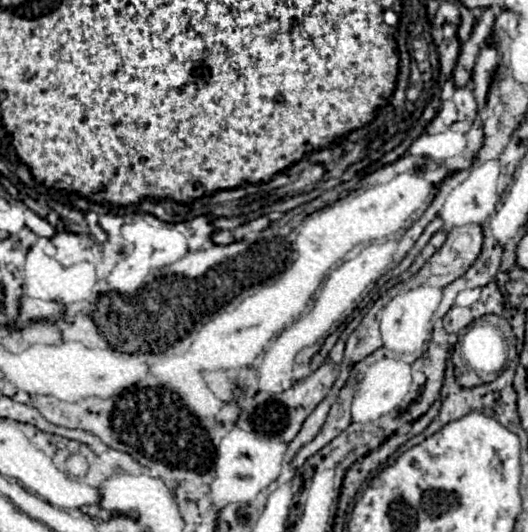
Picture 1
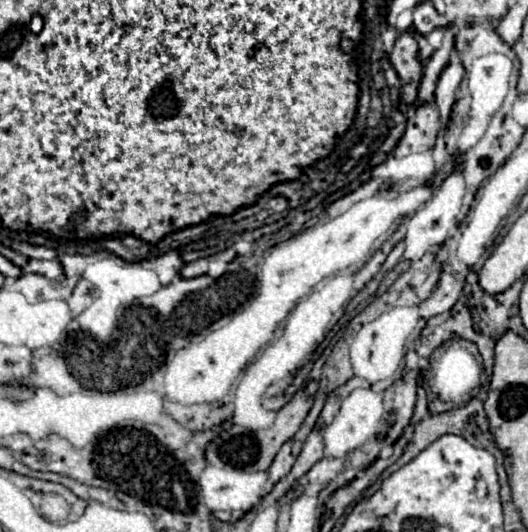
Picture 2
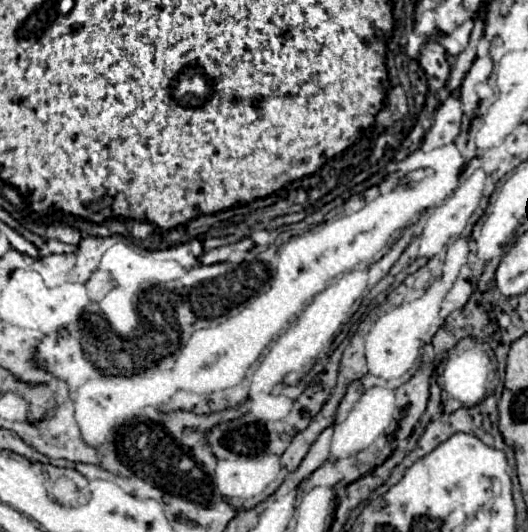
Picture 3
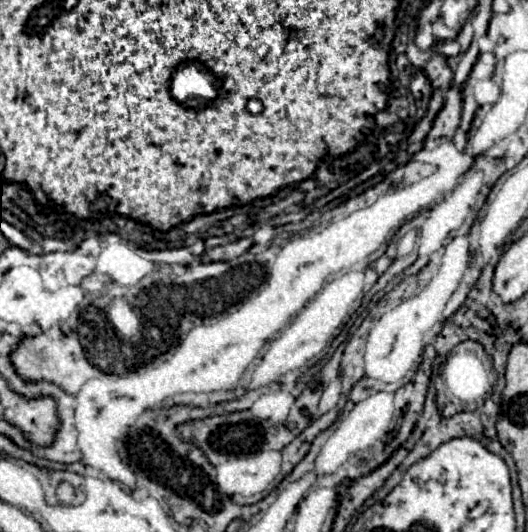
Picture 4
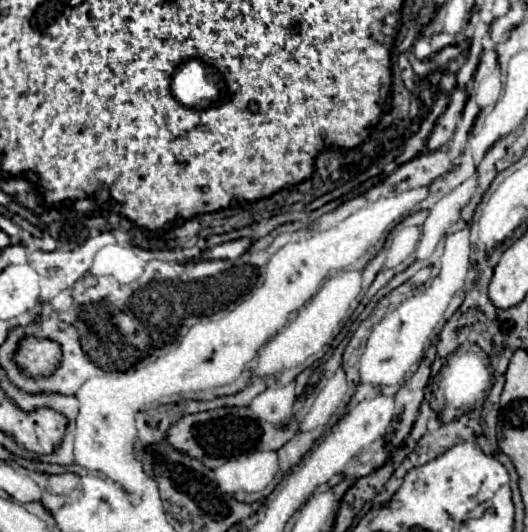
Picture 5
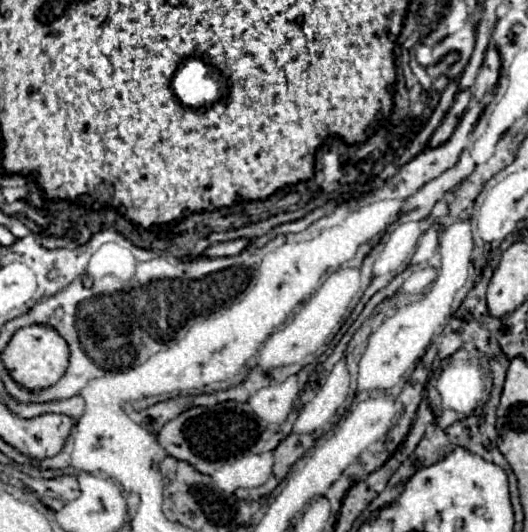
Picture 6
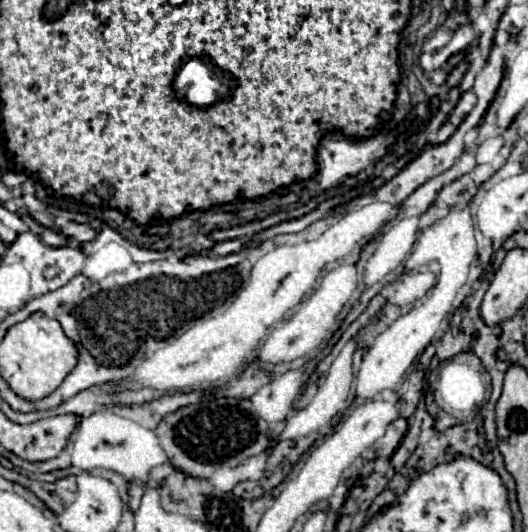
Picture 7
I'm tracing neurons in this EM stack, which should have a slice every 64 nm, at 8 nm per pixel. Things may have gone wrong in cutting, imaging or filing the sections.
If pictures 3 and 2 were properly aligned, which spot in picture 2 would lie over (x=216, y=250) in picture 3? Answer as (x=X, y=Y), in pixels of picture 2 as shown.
(x=197, y=261)

